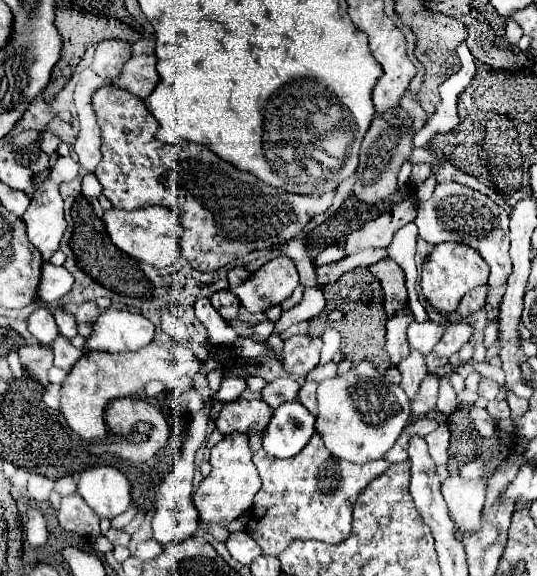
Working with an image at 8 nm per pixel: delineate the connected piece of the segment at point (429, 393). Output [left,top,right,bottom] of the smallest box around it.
[411,375,441,415]

